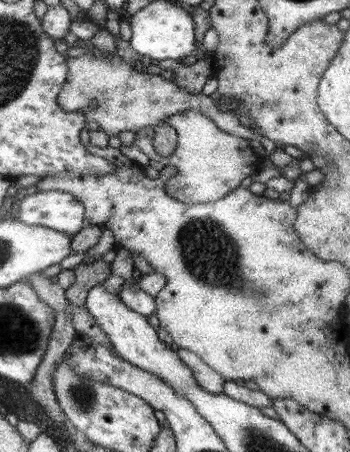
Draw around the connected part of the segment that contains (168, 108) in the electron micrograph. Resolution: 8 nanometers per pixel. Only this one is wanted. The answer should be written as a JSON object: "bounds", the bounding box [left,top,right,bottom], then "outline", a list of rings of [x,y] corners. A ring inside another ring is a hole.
{"bounds":[56,53,255,157],"outline":[[[84,53],[73,58],[67,57],[65,62],[67,79],[56,99],[60,110],[82,111],[85,122],[95,122],[99,126],[98,130],[103,131],[108,137],[117,136],[119,132],[135,133],[139,129],[151,128],[154,153],[166,157],[176,149],[178,136],[175,129],[167,125],[165,120],[173,114],[196,111],[213,121],[225,134],[247,140],[255,138],[255,130],[248,126],[237,108],[225,108],[225,105],[213,95],[189,94],[175,85],[171,79],[163,79],[160,76],[131,80],[129,66],[123,64],[121,58],[100,60],[91,53]],[[92,100],[96,100],[98,106],[91,110],[88,105]]]}

